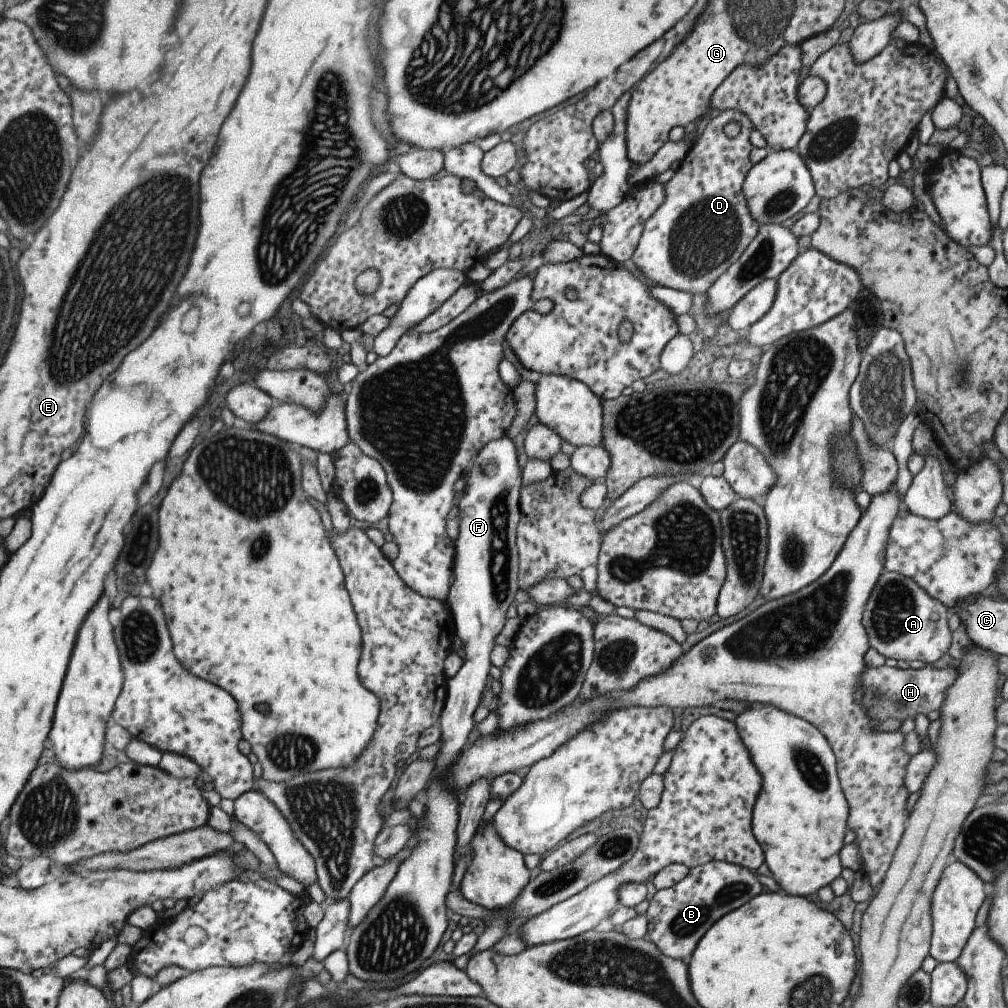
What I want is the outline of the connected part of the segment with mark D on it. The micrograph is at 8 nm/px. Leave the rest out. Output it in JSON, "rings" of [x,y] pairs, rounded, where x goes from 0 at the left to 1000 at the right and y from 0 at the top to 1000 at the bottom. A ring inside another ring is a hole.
{"rings":[[[725,108],[710,111],[699,119],[683,151],[674,160],[668,175],[659,183],[658,200],[639,220],[637,231],[626,253],[626,260],[642,278],[669,289],[697,292],[726,260],[734,256],[735,250],[751,232],[752,224],[742,211],[742,204],[735,190],[738,175],[746,164],[742,156],[746,146],[742,139],[745,128],[746,123],[741,115]],[[722,121],[733,123],[730,136],[723,137],[717,133],[717,125]]]}

